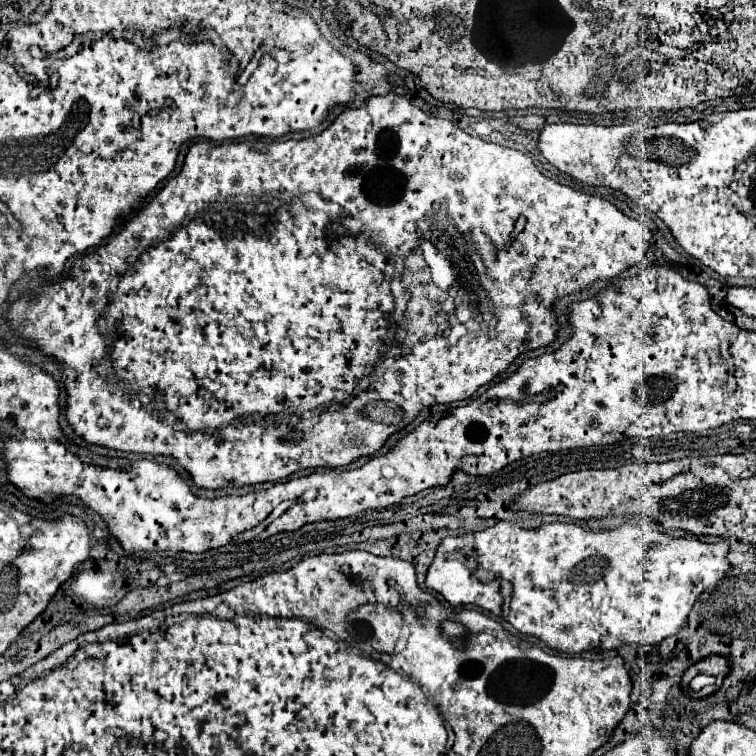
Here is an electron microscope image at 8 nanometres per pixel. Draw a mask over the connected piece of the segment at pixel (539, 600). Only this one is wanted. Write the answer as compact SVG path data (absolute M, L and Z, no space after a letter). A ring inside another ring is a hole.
M497 520L495 526L487 530L443 538L429 566L425 584L443 594L453 606L475 604L499 616L503 600L497 596L499 588L493 580L505 580L511 584L507 622L523 634L537 636L553 650L579 654L597 648L611 650L623 644L659 644L667 636L679 634L689 626L687 616L695 600L733 570L731 562L725 560L727 554L727 540L705 544L697 538L671 538L635 520L625 520L613 530L591 530L567 522L551 522L527 530L513 522ZM477 574L491 578L479 578L479 582L475 582L473 578Z

